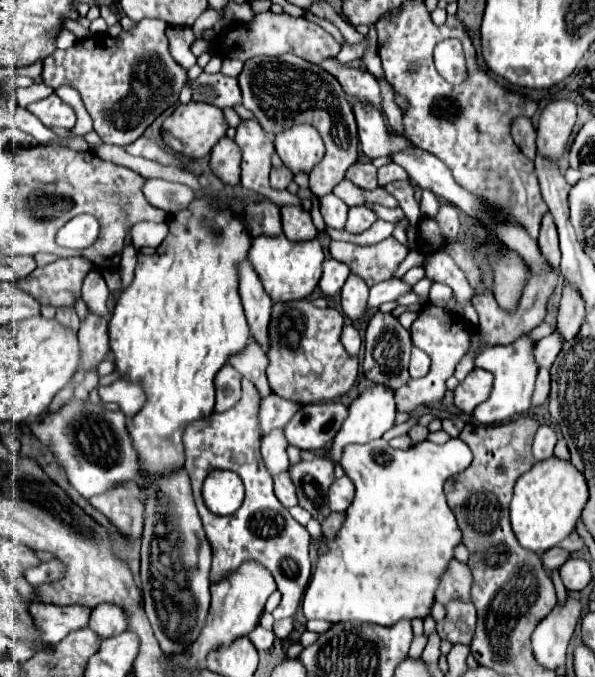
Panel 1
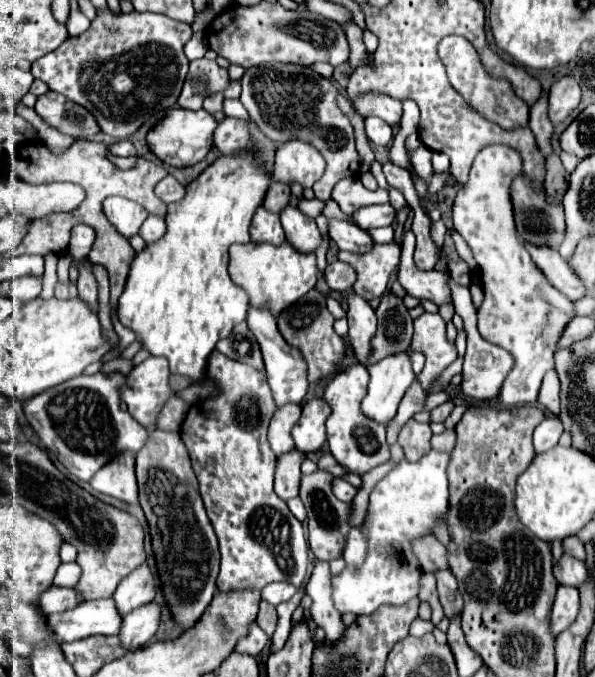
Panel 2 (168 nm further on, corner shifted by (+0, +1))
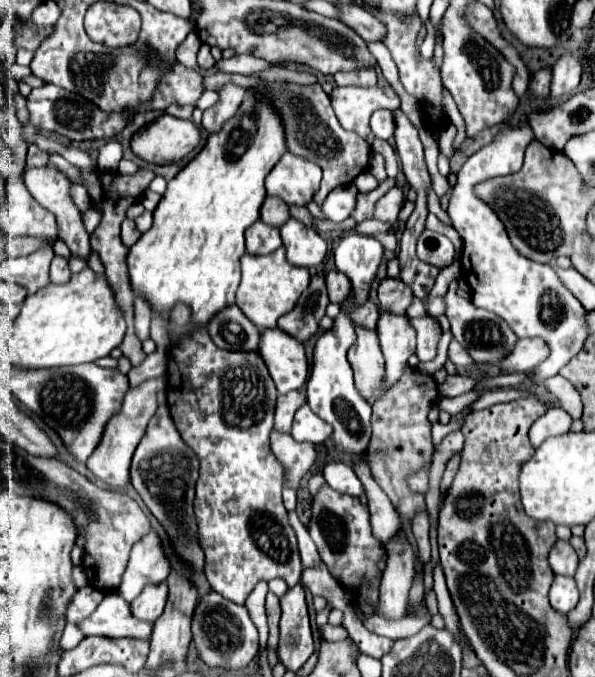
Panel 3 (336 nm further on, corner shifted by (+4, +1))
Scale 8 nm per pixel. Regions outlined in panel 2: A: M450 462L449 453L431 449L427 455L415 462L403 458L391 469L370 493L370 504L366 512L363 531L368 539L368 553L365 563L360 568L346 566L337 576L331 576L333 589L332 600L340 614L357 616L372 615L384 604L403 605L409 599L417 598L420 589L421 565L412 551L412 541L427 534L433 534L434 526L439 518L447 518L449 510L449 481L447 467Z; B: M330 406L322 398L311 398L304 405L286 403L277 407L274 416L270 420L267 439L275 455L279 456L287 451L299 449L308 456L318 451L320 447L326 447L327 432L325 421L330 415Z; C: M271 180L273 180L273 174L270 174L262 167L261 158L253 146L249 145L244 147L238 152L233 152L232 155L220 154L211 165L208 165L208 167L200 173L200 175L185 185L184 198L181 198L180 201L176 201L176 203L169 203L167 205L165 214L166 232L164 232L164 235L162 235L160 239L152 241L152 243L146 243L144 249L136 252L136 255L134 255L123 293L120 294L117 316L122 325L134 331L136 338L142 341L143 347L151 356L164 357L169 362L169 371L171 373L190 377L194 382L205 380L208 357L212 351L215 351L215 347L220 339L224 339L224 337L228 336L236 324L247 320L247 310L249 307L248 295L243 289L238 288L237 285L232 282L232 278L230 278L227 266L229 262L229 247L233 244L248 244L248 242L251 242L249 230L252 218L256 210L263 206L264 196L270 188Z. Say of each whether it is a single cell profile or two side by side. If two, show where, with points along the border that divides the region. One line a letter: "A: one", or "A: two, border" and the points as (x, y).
A: one
B: two, border (302, 405), (299, 417), (290, 431), (295, 448)
C: one

